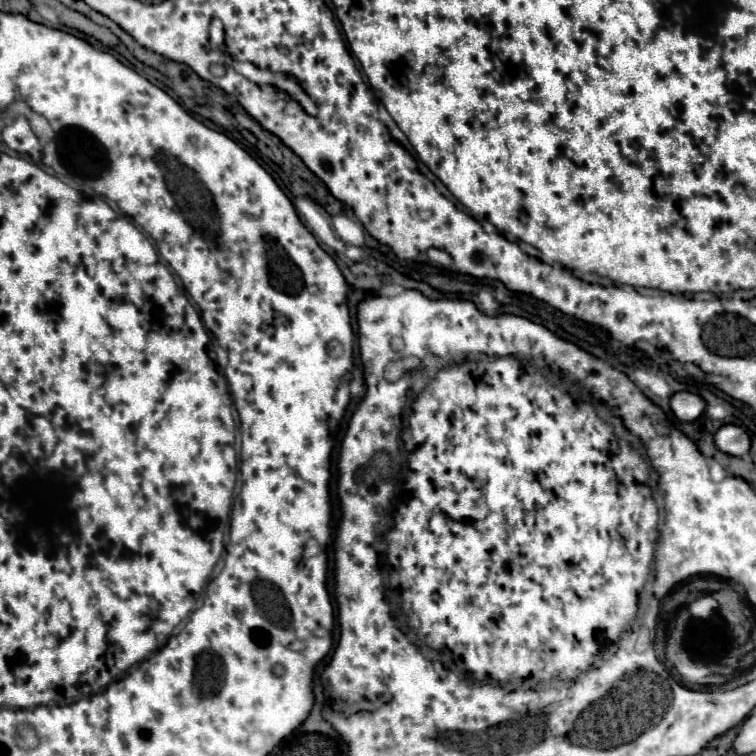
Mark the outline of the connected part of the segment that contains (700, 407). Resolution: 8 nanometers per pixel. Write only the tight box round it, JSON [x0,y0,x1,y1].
[670,392,706,422]

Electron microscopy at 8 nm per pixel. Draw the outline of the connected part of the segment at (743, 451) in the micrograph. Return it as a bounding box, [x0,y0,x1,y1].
[714,424,750,456]

